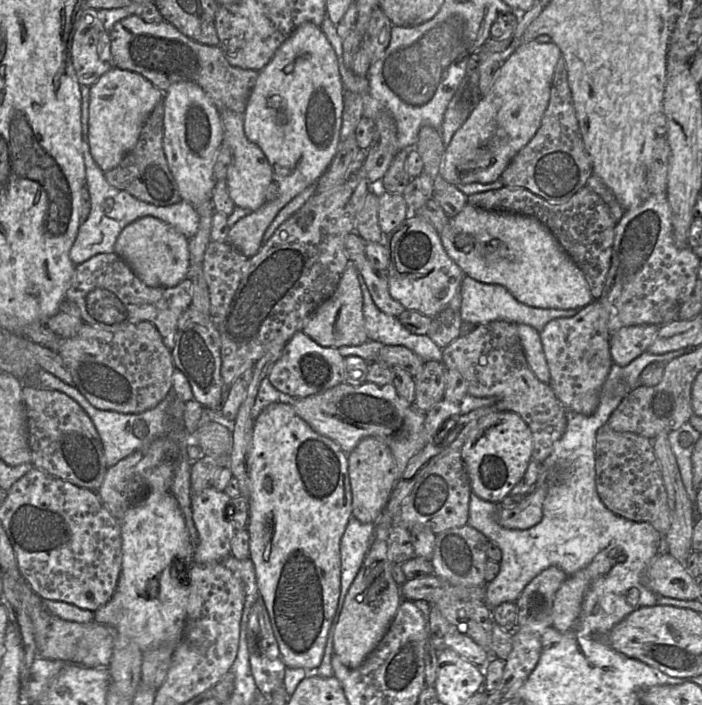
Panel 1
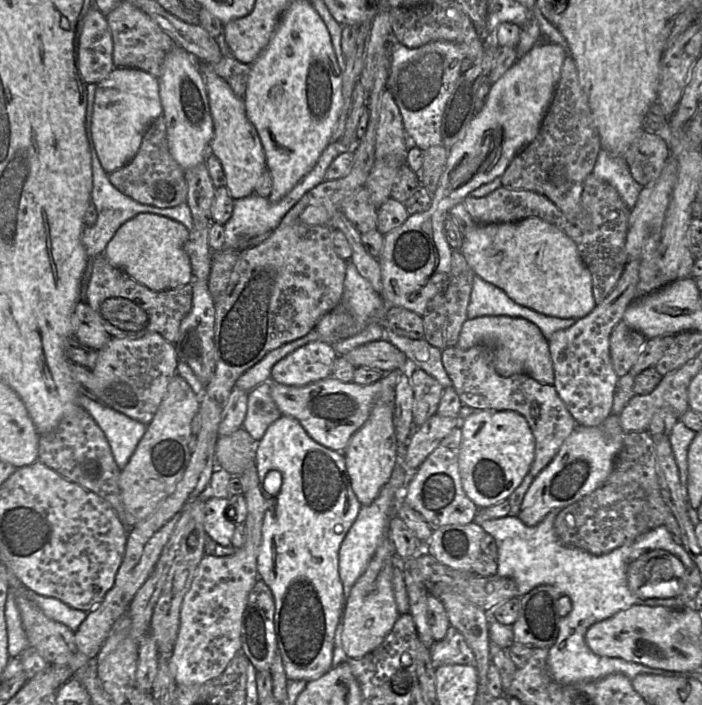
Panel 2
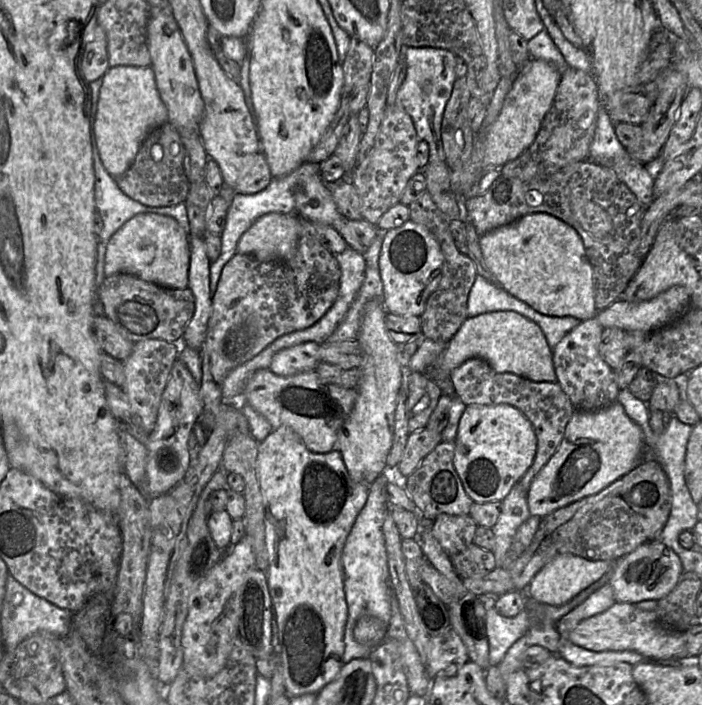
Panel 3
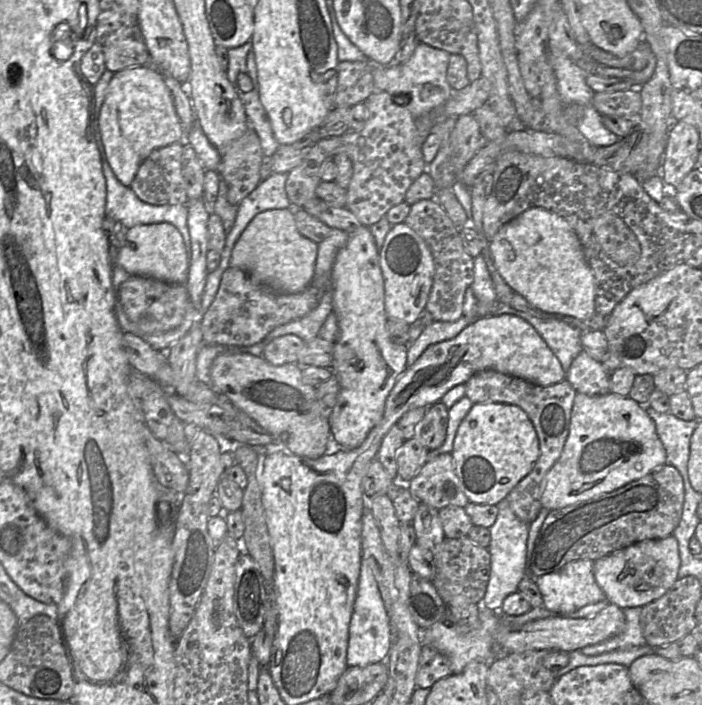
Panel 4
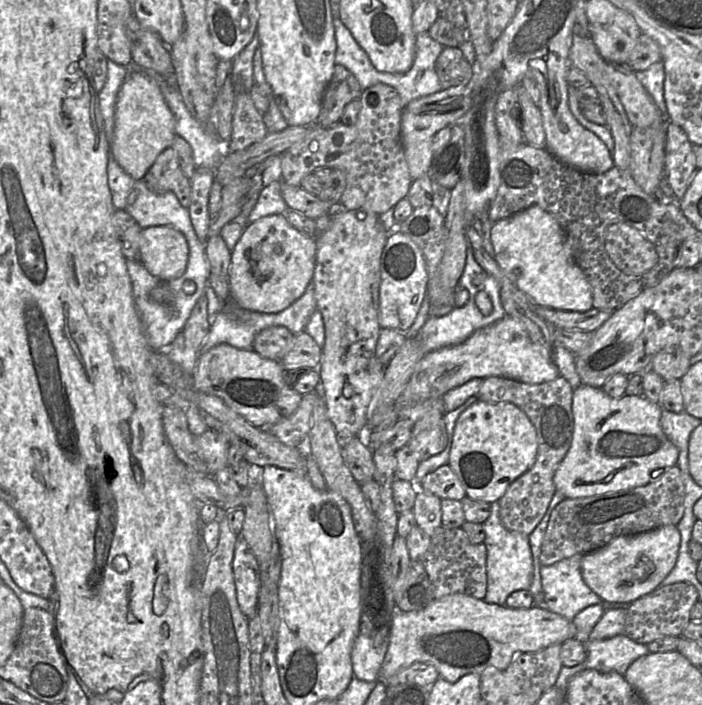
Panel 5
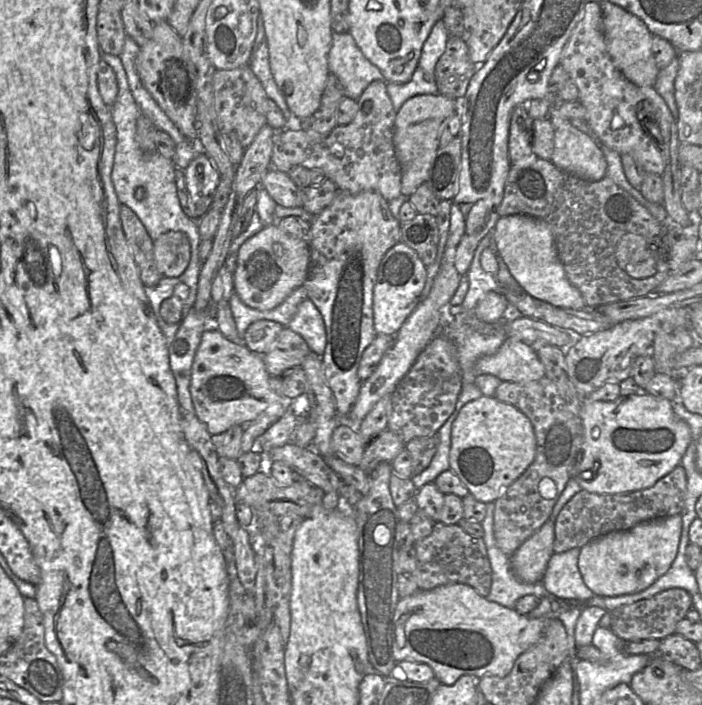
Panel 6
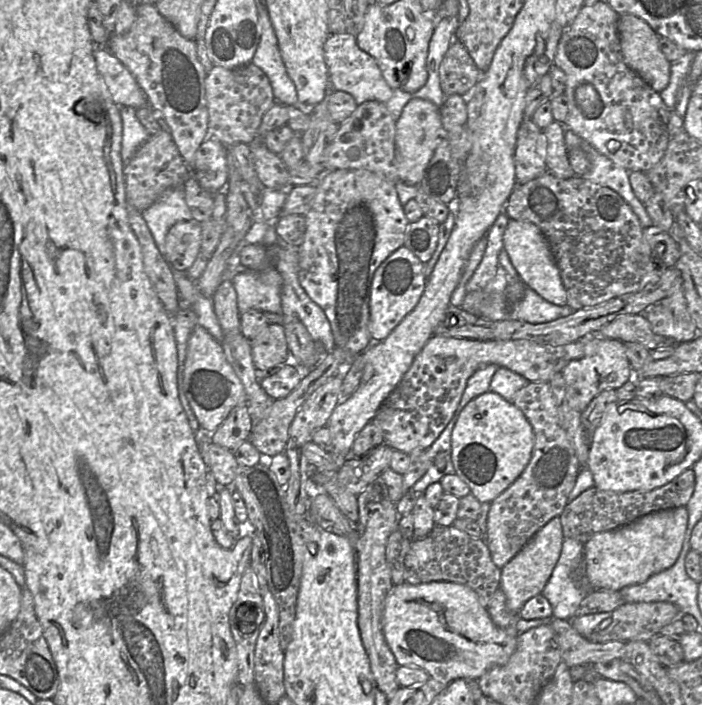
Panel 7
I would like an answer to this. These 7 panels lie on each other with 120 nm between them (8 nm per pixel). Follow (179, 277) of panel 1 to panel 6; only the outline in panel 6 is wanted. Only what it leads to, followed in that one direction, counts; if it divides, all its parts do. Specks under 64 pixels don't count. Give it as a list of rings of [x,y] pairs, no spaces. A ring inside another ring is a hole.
[[[169,230],[153,240],[156,266],[164,277],[177,277],[187,268],[191,246],[187,235],[178,230]]]

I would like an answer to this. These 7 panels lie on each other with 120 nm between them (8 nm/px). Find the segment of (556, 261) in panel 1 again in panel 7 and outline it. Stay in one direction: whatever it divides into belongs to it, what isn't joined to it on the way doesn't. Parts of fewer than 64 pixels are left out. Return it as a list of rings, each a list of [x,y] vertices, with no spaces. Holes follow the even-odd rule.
[[[510,219],[503,235],[503,248],[508,253],[520,280],[525,286],[533,289],[552,304],[567,305],[567,293],[562,283],[560,271],[546,237],[536,225]]]

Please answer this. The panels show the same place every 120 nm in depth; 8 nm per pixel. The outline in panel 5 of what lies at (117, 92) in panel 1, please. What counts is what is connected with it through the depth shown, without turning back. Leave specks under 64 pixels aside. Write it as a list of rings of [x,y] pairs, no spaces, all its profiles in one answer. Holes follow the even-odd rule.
[[[128,69],[117,96],[114,137],[110,145],[116,162],[133,179],[140,180],[158,155],[171,147],[175,136],[174,116],[155,79],[143,69]]]

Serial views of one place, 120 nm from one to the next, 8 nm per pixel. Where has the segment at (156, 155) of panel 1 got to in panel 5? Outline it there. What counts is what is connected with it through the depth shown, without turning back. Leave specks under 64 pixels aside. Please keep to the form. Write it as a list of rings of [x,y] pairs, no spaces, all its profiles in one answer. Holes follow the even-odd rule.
[[[169,147],[161,152],[141,179],[153,193],[173,192],[180,204],[188,209],[191,183],[183,174],[175,151]]]

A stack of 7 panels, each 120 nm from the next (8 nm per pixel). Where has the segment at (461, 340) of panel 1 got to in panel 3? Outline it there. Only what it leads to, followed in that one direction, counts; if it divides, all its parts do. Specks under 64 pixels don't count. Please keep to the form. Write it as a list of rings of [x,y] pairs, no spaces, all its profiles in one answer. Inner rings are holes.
[[[481,358],[468,359],[451,371],[450,378],[455,388],[455,395],[467,406],[510,404],[518,408],[531,422],[537,438],[536,456],[532,465],[519,480],[527,494],[534,477],[559,447],[566,425],[575,411],[568,395],[558,382],[535,382],[513,373],[499,373]]]

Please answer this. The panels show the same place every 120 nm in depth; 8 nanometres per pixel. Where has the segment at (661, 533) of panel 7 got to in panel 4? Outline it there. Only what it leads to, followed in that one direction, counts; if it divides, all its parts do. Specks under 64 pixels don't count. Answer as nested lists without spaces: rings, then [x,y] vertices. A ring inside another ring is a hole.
[[[671,534],[633,543],[595,560],[593,574],[606,600],[624,609],[642,607],[664,595],[679,578],[679,566],[678,541]]]

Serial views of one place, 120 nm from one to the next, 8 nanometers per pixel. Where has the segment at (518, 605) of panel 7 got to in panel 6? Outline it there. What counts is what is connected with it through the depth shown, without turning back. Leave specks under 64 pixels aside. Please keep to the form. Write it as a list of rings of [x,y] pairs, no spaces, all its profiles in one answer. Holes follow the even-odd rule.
[[[549,519],[510,556],[516,578],[528,584],[542,581],[553,555],[554,521]]]

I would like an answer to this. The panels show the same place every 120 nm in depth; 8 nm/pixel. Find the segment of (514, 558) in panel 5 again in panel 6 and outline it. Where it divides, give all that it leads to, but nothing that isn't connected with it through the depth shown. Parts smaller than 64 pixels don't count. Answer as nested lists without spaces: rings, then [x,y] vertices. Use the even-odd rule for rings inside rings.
[[[486,504],[486,515],[480,523],[483,528],[483,541],[492,570],[492,582],[487,601],[495,602],[506,608],[515,609],[517,600],[525,595],[534,594],[542,598],[553,596],[543,586],[542,581],[528,584],[519,581],[514,575],[510,556],[504,554],[497,546],[493,533],[493,515],[495,504]]]

